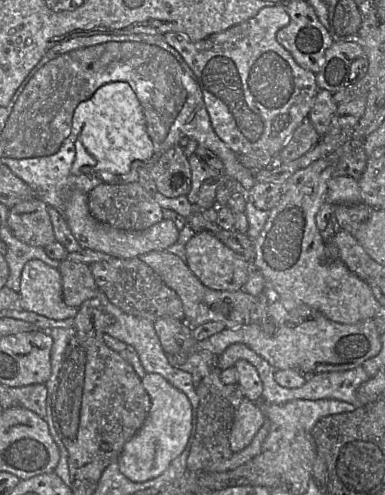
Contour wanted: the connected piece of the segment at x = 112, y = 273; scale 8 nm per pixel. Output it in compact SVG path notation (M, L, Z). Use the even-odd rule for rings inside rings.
M138 257L111 258L106 261L94 262L90 266L92 276L109 301L127 314L152 322L161 317L170 317L184 321L183 304L175 291Z

